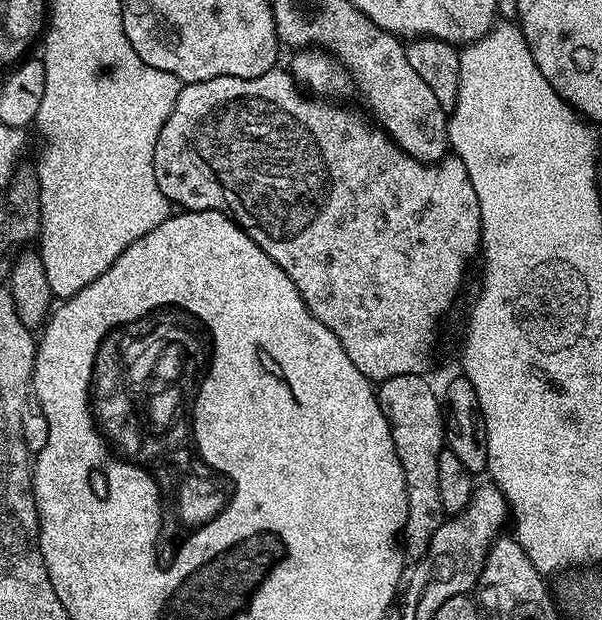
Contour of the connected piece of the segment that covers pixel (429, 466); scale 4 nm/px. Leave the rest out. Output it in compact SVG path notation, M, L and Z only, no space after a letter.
M401 374L398 377L392 377L388 379L383 379L377 384L376 394L378 397L378 404L380 409L384 413L384 417L388 421L390 426L390 432L392 433L392 441L396 445L396 453L400 457L400 465L404 469L404 477L406 478L406 488L408 489L408 517L406 518L406 530L404 532L404 550L411 560L417 561L422 559L428 553L430 548L430 542L432 537L436 533L436 529L440 529L442 520L444 518L444 512L442 506L440 505L440 465L438 464L439 459L442 457L444 448L447 446L446 442L446 420L444 418L444 403L438 395L434 392L434 387L429 383L429 378L427 376L418 374Z

